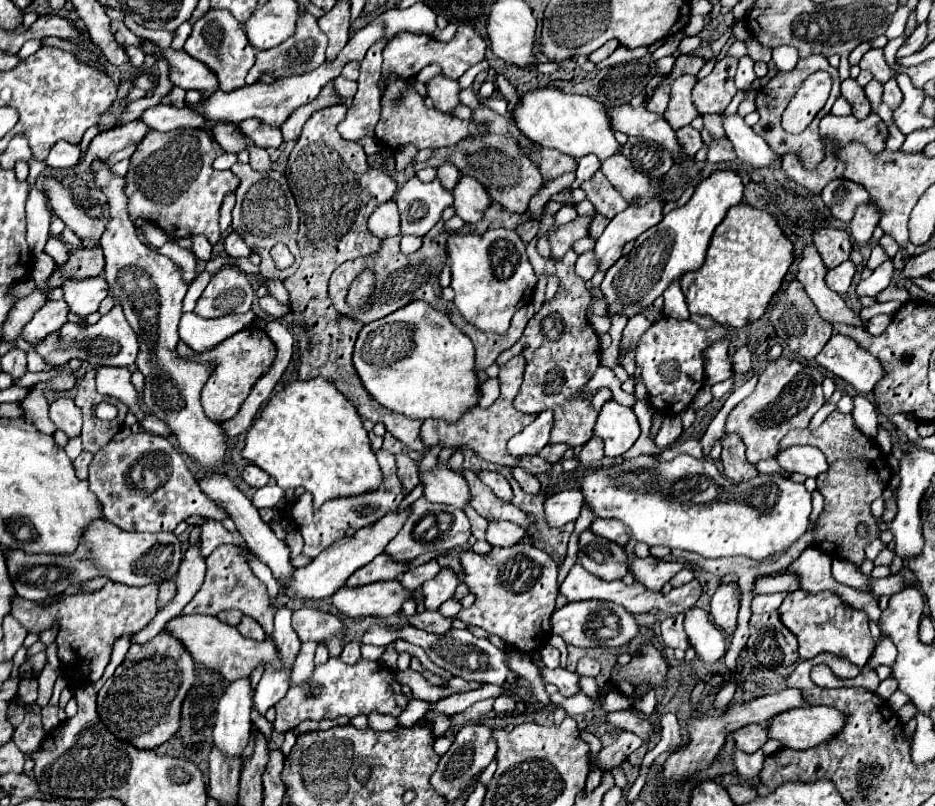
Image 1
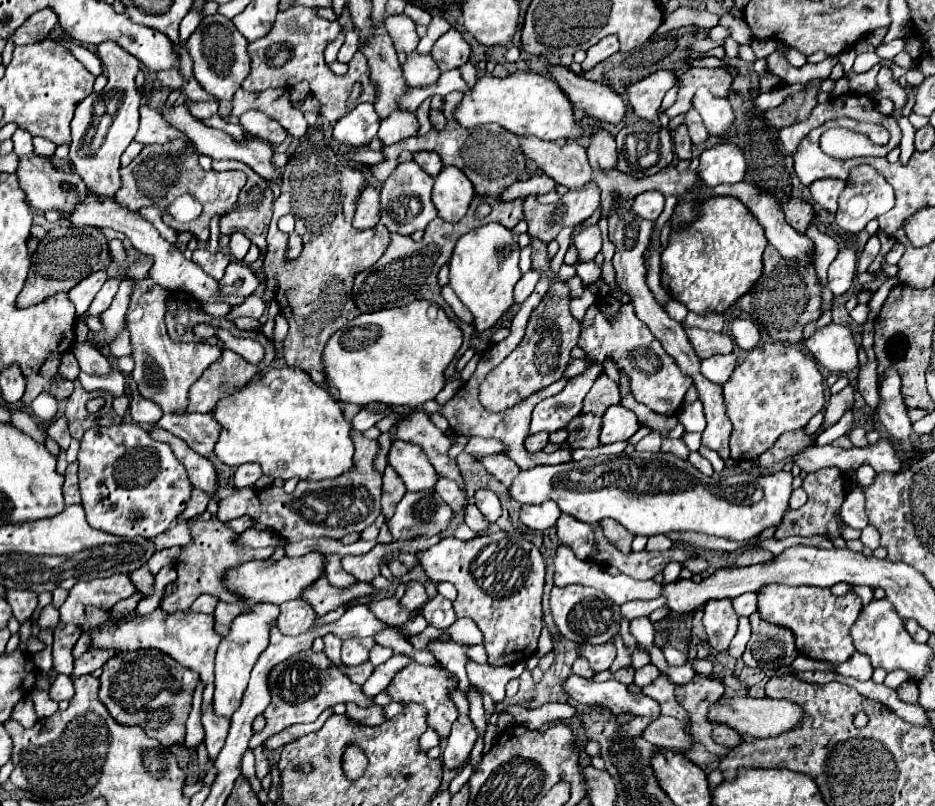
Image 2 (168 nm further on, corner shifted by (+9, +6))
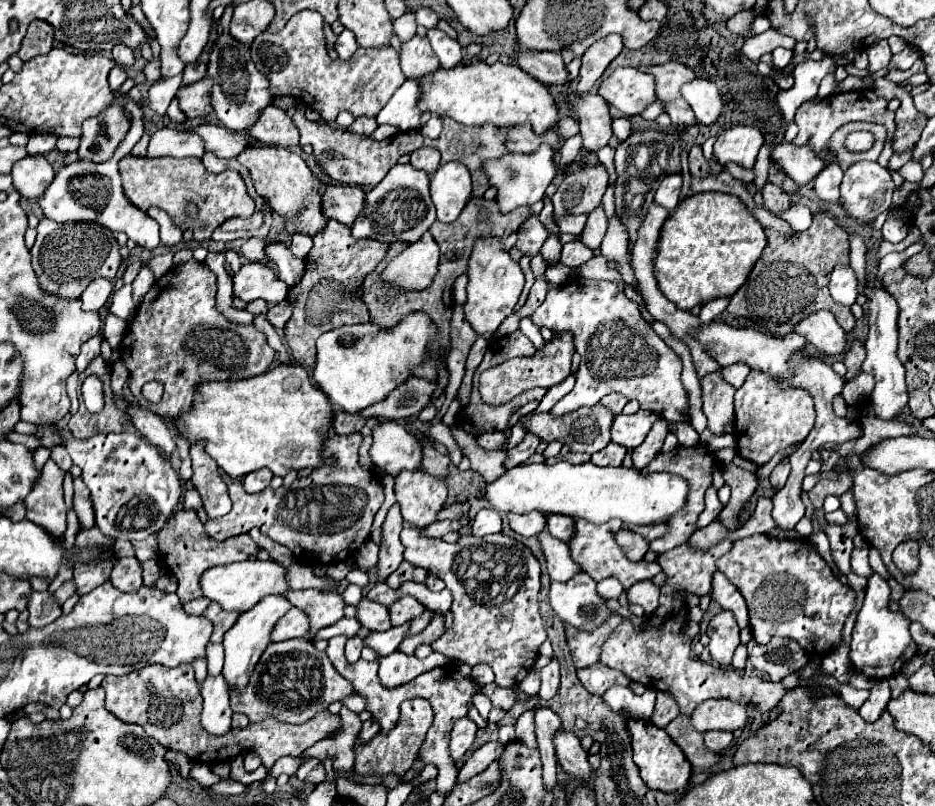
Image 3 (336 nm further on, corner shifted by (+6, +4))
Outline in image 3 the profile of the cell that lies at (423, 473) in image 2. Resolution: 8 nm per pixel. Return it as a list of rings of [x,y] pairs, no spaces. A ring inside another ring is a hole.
[[[395,420],[379,422],[373,428],[373,444],[369,456],[375,466],[397,476],[401,470],[421,468],[421,444]]]

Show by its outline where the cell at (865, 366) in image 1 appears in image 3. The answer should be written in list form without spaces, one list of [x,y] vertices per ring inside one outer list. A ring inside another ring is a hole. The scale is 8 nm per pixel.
[[[827,310],[813,312],[793,328],[797,334],[805,336],[809,344],[813,344],[819,352],[835,356],[845,350],[845,332],[837,324],[835,316]]]

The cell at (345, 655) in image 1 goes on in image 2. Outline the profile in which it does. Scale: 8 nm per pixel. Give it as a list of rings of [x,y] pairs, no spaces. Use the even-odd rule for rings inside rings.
[[[366,638],[366,640],[344,640],[342,642],[342,664],[344,666],[360,666],[364,662],[368,662],[368,654],[374,648],[374,638]]]

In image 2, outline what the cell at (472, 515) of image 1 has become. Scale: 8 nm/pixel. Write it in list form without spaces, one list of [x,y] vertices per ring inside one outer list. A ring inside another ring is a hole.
[[[440,478],[440,482],[436,484],[436,492],[442,496],[442,500],[452,508],[454,514],[464,514],[464,506],[468,504],[462,490],[458,488],[456,482],[448,480],[448,478]]]

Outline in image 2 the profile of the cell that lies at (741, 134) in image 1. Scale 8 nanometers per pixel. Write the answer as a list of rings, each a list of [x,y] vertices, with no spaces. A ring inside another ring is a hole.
[[[700,88],[696,92],[694,108],[702,116],[712,136],[724,136],[734,126],[734,112],[728,98],[716,98],[706,88]]]

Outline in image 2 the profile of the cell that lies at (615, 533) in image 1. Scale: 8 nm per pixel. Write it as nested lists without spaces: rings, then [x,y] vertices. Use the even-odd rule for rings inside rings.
[[[606,518],[604,522],[600,522],[600,526],[602,526],[608,542],[618,546],[618,550],[622,550],[624,554],[630,552],[630,544],[632,544],[634,536],[628,534],[628,530],[624,530],[624,526],[620,526],[618,522],[612,522],[612,518]]]

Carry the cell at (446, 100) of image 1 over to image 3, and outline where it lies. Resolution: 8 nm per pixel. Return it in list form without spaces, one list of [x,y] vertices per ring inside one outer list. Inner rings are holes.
[[[413,36],[411,40],[401,44],[401,68],[409,80],[417,80],[429,72],[435,72],[439,66],[439,58],[435,56],[429,40],[425,36]]]

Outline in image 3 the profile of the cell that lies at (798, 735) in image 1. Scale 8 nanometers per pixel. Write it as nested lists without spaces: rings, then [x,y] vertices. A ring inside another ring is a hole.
[[[705,700],[693,710],[691,724],[697,732],[727,730],[735,732],[745,726],[745,706],[731,700]]]

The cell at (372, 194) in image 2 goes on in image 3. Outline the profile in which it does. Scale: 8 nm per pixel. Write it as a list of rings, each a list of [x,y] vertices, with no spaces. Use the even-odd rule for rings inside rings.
[[[329,186],[321,196],[321,212],[349,226],[363,210],[365,192],[359,186]]]

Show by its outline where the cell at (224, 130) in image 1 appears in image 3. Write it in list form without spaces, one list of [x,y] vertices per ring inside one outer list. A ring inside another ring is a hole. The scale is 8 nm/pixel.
[[[203,78],[199,82],[193,82],[189,86],[181,86],[179,92],[175,94],[179,100],[179,108],[187,118],[197,118],[197,116],[207,116],[213,112],[211,106],[211,80]]]

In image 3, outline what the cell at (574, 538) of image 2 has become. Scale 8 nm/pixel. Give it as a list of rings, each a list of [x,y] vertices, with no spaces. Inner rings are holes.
[[[547,516],[547,528],[549,528],[549,534],[567,542],[571,536],[573,536],[573,530],[575,530],[575,520],[571,520],[571,516]]]

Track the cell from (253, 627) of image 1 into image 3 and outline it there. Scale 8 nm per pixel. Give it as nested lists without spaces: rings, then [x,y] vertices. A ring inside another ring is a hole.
[[[209,604],[207,610],[203,612],[203,616],[207,620],[213,622],[213,634],[211,634],[211,642],[221,642],[223,634],[235,624],[235,620],[239,618],[239,612],[225,612],[223,608],[219,608],[219,604]]]

